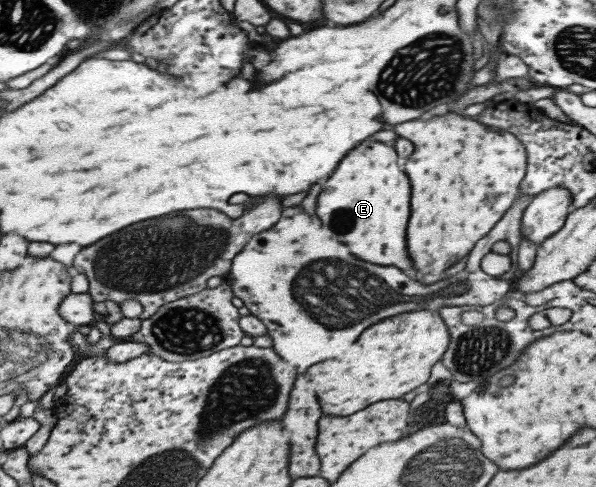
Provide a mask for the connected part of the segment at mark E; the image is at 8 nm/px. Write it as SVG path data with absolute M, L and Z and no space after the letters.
M362 141L358 143L334 169L334 173L322 183L322 191L316 197L315 216L318 218L321 229L326 229L323 233L326 237L334 237L336 241L346 244L346 249L350 255L370 261L376 265L394 265L402 271L412 269L412 261L406 253L406 241L404 241L404 231L406 231L406 221L410 217L408 211L408 195L410 195L410 185L406 175L402 173L398 165L398 157L392 147L376 143L376 141Z

